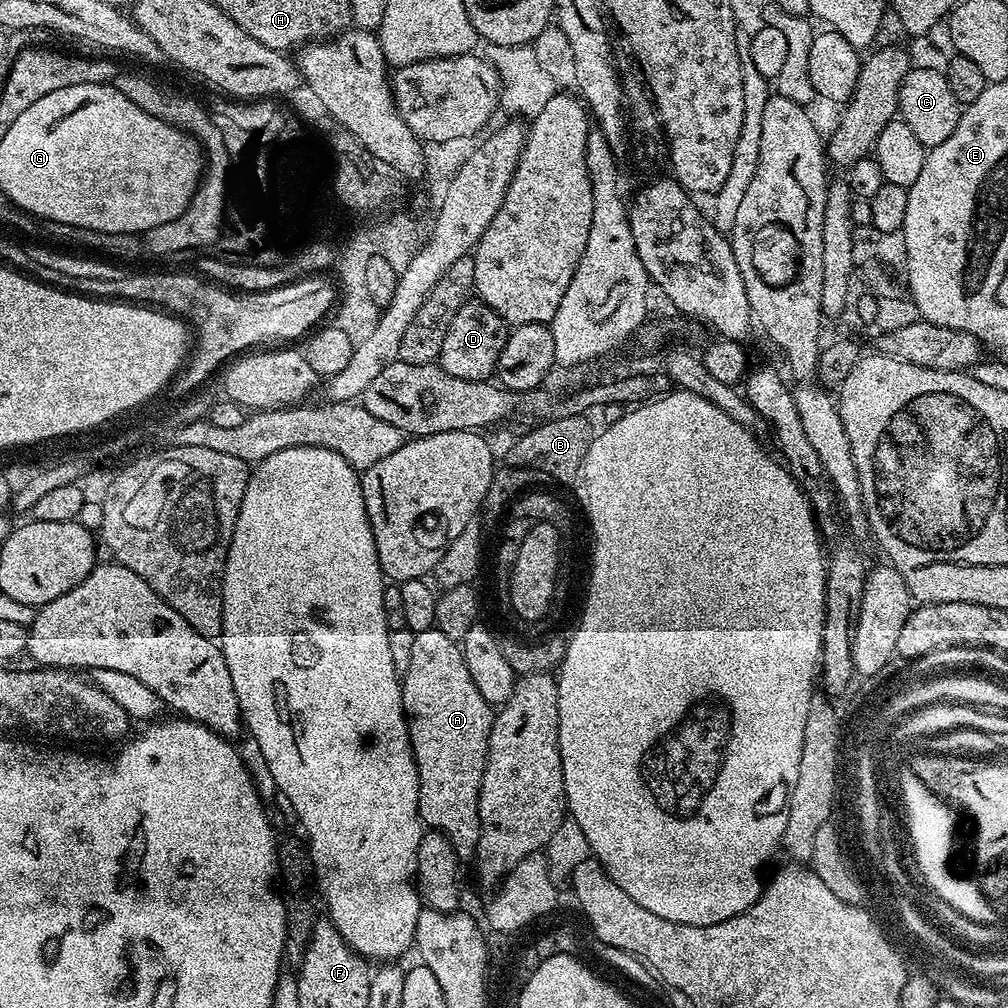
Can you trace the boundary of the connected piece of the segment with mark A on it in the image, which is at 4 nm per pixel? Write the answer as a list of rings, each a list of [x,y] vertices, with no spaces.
[[[435,626],[416,633],[414,651],[410,657],[410,670],[402,674],[402,687],[404,715],[408,717],[408,733],[420,783],[420,819],[429,829],[440,832],[455,844],[456,855],[461,861],[471,861],[475,857],[476,844],[480,840],[478,798],[488,757],[493,705],[488,704],[486,698],[482,698],[482,694],[478,694],[474,678],[470,678],[470,670],[466,670],[461,645],[442,634],[442,630]]]

